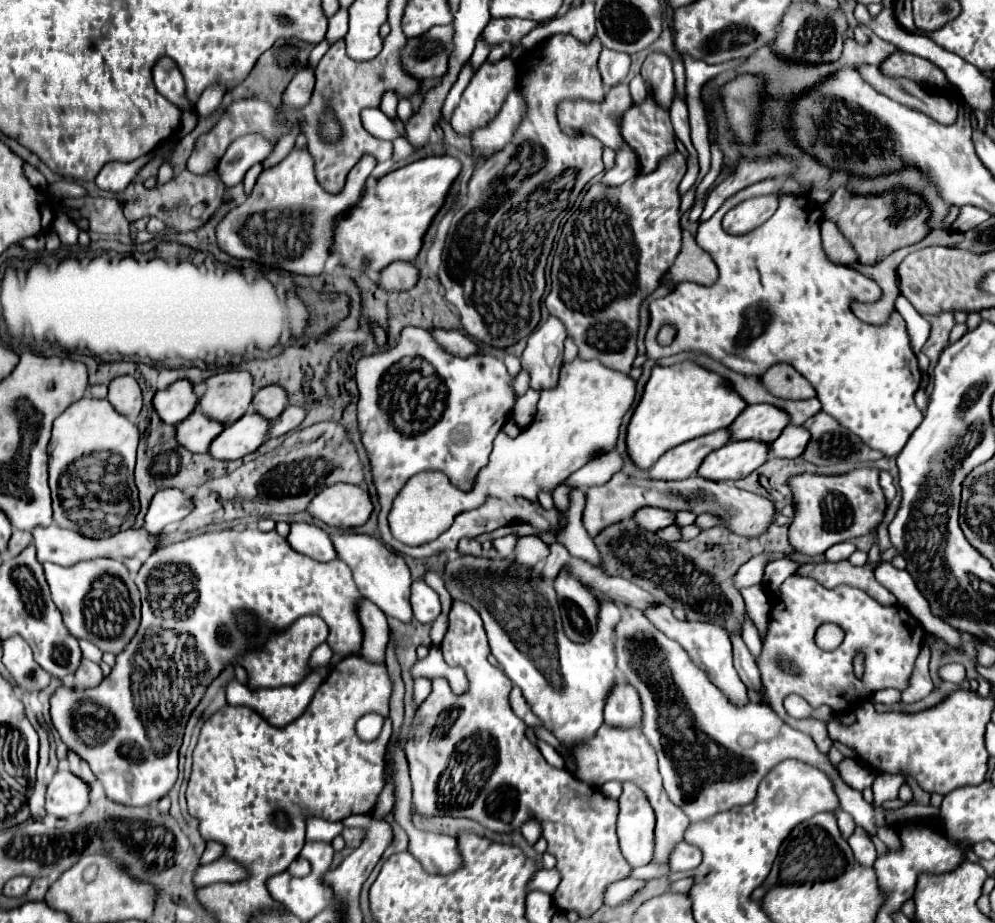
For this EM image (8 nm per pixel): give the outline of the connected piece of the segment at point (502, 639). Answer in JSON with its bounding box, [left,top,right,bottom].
[443,556,621,758]

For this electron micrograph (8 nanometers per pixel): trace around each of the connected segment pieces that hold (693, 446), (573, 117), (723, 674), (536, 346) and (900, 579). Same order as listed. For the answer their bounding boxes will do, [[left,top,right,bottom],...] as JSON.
[[647,430,729,480],[557,84,633,150],[643,604,749,706],[521,316,565,392],[875,561,961,648]]

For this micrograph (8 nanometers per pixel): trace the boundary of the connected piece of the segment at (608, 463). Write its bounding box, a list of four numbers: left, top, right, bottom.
[563,452,623,490]

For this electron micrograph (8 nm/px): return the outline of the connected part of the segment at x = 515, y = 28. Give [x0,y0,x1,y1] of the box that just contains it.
[483,18,539,46]

